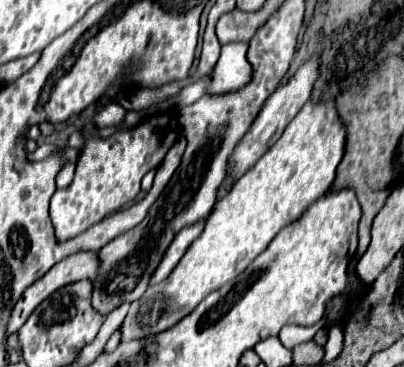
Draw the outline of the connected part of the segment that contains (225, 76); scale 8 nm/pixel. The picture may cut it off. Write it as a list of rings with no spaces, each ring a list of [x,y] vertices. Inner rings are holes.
[[[229,43],[221,47],[221,57],[219,63],[215,65],[209,93],[225,93],[249,81],[245,51],[247,51],[247,43]]]

